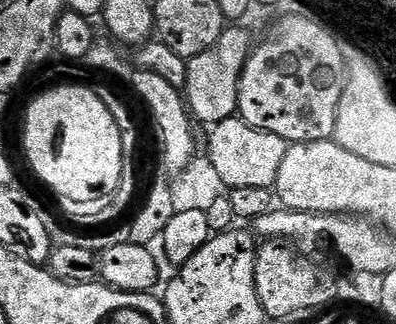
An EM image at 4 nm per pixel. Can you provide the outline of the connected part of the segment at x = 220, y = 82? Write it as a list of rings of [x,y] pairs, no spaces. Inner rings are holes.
[[[239,25],[228,26],[213,49],[205,49],[205,53],[197,53],[197,57],[187,60],[187,76],[181,90],[196,124],[214,125],[232,118],[238,112],[239,78],[253,46],[253,39],[241,28]]]

